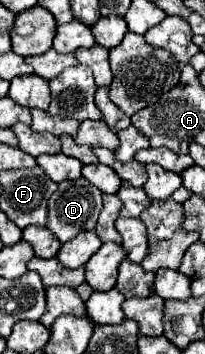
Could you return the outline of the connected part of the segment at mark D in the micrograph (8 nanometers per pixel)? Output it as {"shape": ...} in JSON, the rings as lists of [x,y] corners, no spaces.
{"shape":[[[85,177],[59,183],[49,201],[47,227],[61,243],[95,227],[101,213],[101,191]]]}

